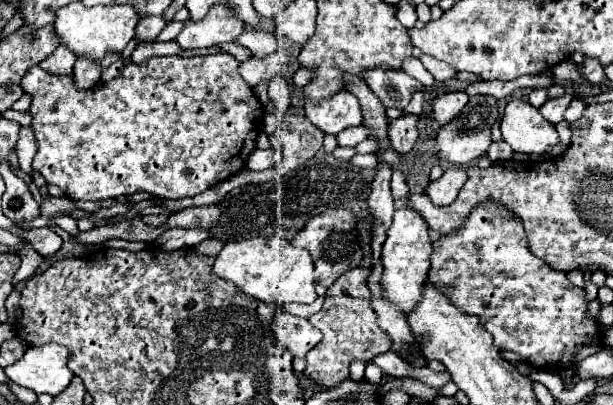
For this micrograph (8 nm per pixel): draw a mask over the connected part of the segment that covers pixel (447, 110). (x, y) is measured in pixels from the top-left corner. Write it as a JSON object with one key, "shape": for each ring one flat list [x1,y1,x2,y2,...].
{"shape":[[450,92,450,94,442,94,438,98,434,98,432,102,432,110,434,110,434,118,438,120,440,126,452,122,452,118,456,118,456,114,460,114,460,110,468,104,468,94,466,92]]}

